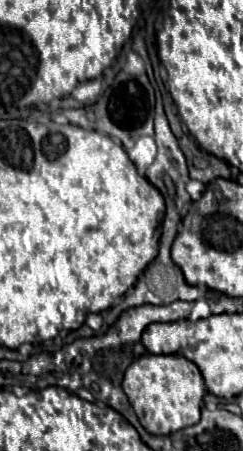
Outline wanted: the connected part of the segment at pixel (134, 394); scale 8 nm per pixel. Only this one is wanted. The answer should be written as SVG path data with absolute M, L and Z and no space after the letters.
M143 354L125 370L121 384L139 422L151 434L171 434L199 422L205 384L199 368L181 354Z

